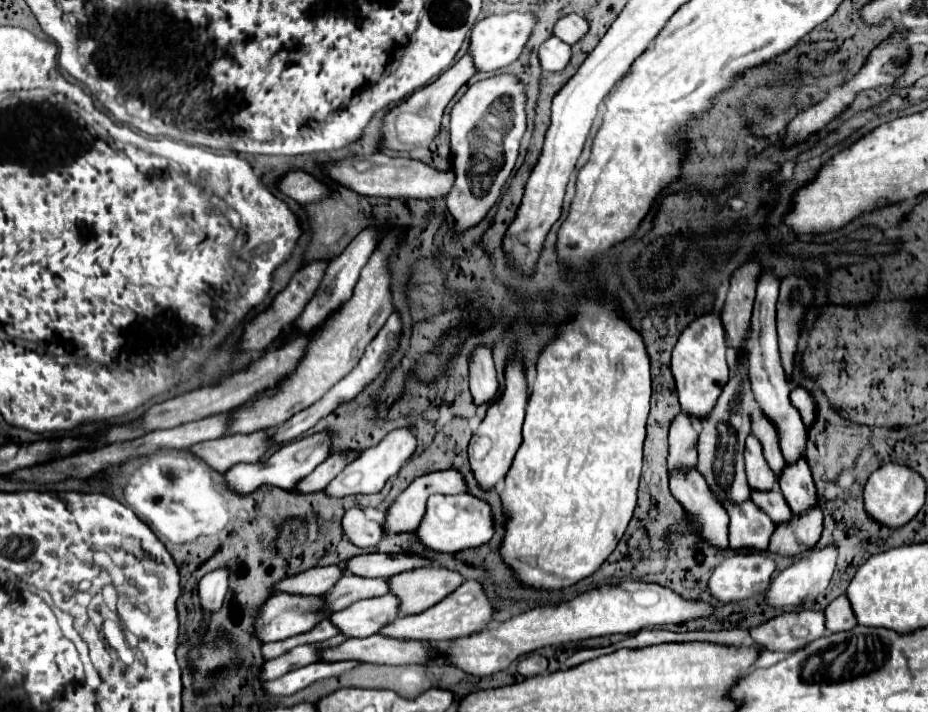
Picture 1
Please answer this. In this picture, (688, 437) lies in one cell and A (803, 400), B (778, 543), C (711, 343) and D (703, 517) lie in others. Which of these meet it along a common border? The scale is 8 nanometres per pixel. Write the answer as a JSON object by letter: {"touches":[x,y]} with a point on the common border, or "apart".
{"A":"apart","B":"apart","C":{"touches":[690,416]},"D":{"touches":[682,465]}}

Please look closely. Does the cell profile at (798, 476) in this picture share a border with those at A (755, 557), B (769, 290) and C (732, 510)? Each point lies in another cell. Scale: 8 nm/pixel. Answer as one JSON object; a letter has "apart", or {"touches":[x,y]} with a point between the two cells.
{"A":"apart","B":{"touches":[796,459]},"C":"apart"}

